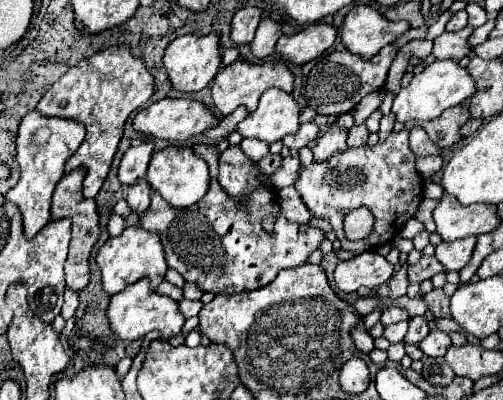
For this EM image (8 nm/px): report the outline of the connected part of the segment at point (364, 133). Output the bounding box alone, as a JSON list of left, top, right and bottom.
[347,125,369,147]

